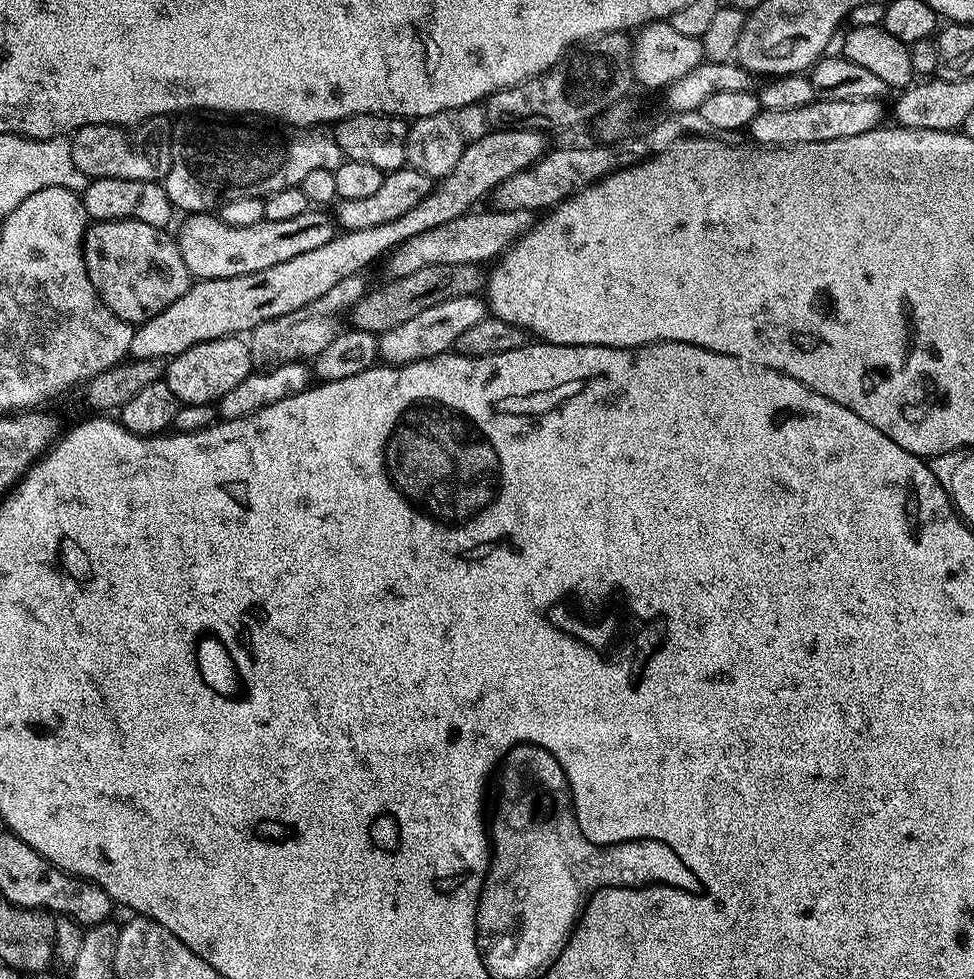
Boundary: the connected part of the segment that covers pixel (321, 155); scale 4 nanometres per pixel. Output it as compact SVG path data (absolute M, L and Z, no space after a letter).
M192 110L181 116L184 117L182 117L180 121L177 119L172 126L172 161L170 162L170 170L164 176L162 183L166 190L166 194L170 198L173 209L180 211L181 208L181 213L184 214L195 214L198 212L211 213L225 198L234 196L258 196L263 198L270 192L295 188L302 182L302 178L306 178L306 174L310 174L314 170L330 170L331 172L335 172L336 167L339 164L343 164L346 159L336 141L335 131L329 130L324 126L279 124L269 117L259 116L256 112L237 114L234 112L225 112L223 110Z

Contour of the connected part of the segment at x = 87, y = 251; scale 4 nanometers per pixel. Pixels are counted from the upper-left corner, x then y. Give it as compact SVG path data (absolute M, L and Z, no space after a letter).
M97 220L84 233L84 261L90 282L96 287L104 307L133 326L144 324L154 314L162 314L170 302L178 302L190 283L188 267L182 262L179 243L171 231L155 228L141 220Z

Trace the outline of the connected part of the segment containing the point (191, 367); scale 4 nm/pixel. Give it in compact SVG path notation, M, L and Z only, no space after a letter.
M223 336L210 342L198 342L198 346L190 346L190 350L182 350L182 354L171 357L162 378L170 390L174 390L181 405L216 404L253 370L254 361L247 343L240 336Z

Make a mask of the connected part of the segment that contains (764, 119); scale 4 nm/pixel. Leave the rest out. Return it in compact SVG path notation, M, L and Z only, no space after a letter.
M818 98L798 110L762 110L747 126L747 135L753 136L760 146L783 146L806 142L830 142L834 138L854 138L854 134L866 134L881 127L884 108L879 99L854 98L853 100L829 100Z

